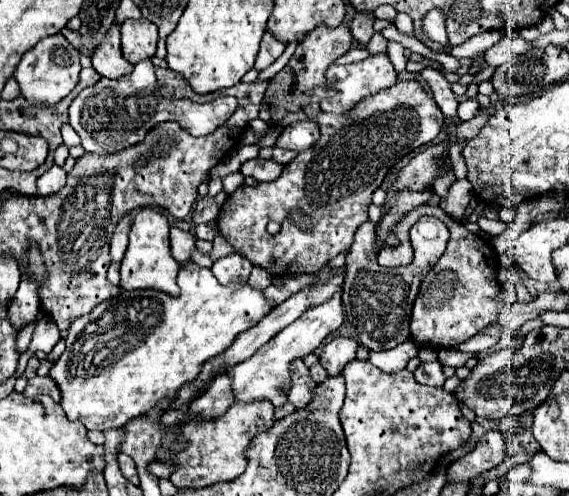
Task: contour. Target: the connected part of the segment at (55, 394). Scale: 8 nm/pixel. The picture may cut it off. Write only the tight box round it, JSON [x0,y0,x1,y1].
[23,377,61,403]

